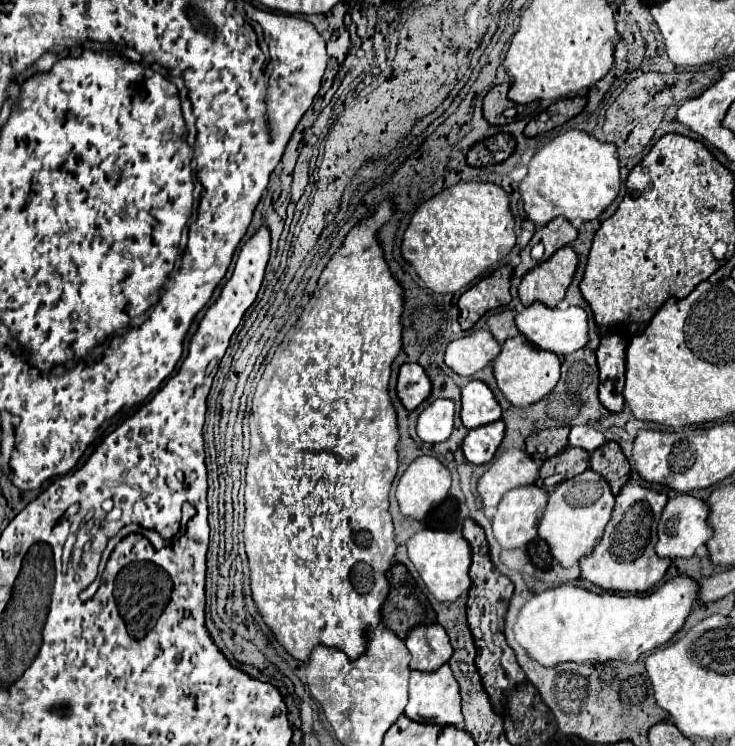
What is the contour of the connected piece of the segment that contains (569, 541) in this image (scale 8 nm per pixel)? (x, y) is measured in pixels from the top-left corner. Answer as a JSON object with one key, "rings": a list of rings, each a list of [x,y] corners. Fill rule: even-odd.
{"rings":[[[586,469],[584,473],[566,479],[564,483],[560,483],[560,487],[556,487],[556,491],[550,493],[544,517],[538,525],[538,535],[542,539],[534,539],[526,545],[530,563],[536,569],[546,571],[550,569],[554,557],[562,567],[572,567],[574,563],[578,563],[580,557],[592,553],[592,549],[596,547],[596,543],[604,533],[606,523],[610,521],[612,509],[614,509],[614,495],[604,477],[598,475],[596,471]]]}

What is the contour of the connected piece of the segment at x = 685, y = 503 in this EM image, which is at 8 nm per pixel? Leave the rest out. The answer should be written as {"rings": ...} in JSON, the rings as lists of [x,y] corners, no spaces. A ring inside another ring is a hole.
{"rings":[[[676,495],[674,499],[668,501],[664,507],[662,519],[658,523],[658,543],[656,543],[656,553],[668,559],[674,557],[692,557],[694,551],[700,545],[706,545],[706,541],[712,537],[712,529],[706,523],[708,519],[708,505],[692,495]]]}

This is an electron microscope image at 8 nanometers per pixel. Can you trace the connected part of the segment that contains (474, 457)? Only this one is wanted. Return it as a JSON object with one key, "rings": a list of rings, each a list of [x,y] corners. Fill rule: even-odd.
{"rings":[[[494,421],[490,425],[476,427],[476,429],[468,431],[468,435],[464,437],[462,453],[468,463],[474,463],[474,465],[488,463],[494,457],[496,449],[500,447],[502,439],[504,439],[504,423],[502,421]]]}

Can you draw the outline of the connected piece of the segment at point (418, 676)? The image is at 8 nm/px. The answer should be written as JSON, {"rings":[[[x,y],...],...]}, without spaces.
{"rings":[[[448,663],[432,673],[420,673],[420,671],[410,673],[410,701],[404,709],[404,715],[418,723],[422,719],[422,721],[438,725],[438,727],[462,727],[464,729],[464,717],[460,713],[458,681],[454,679]]]}

